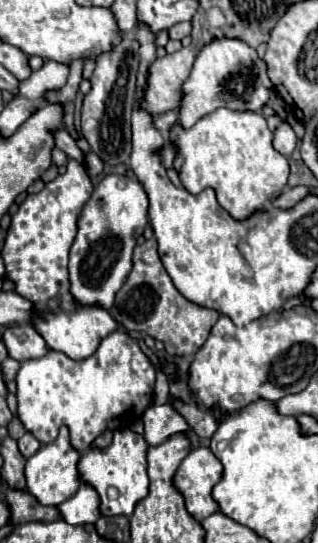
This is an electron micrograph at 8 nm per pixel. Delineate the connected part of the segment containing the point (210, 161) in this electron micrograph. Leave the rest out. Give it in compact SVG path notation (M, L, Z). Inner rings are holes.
M220 108L202 116L192 128L174 124L168 132L176 146L174 170L182 186L190 194L200 194L204 188L214 188L218 202L232 218L248 218L256 210L264 210L268 198L276 198L288 182L288 160L272 146L272 132L260 112Z

